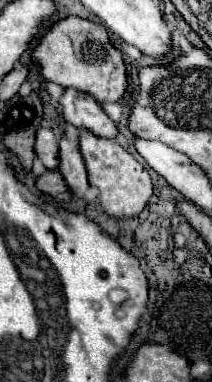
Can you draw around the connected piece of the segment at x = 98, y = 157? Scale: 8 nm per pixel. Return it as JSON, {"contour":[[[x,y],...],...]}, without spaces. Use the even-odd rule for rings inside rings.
{"contour":[[[80,131],[80,153],[86,163],[88,181],[92,187],[100,189],[100,209],[116,219],[128,219],[140,215],[152,197],[152,181],[144,165],[140,165],[124,147],[112,139],[94,137],[90,131]]]}

